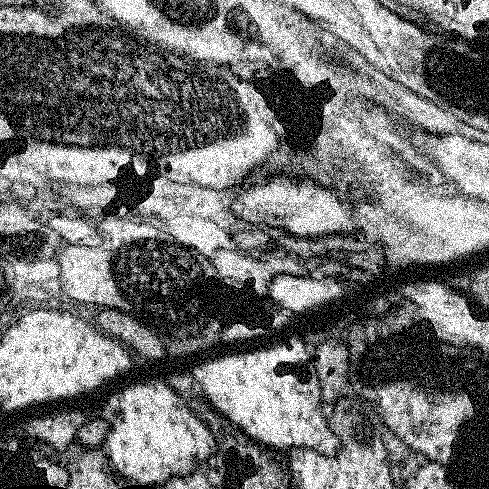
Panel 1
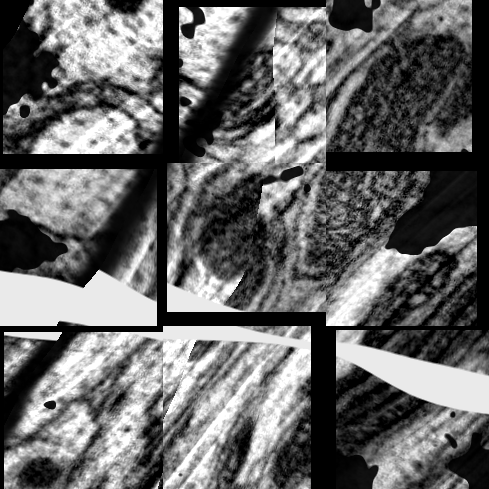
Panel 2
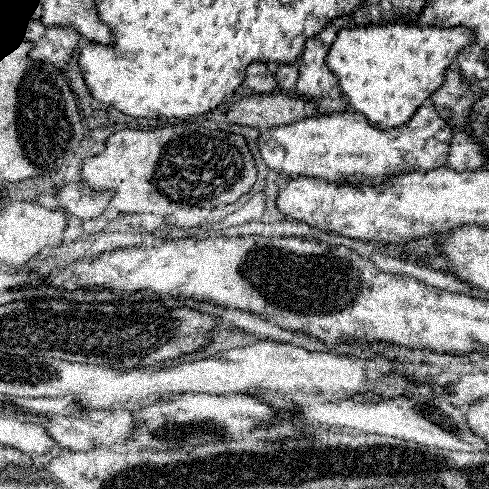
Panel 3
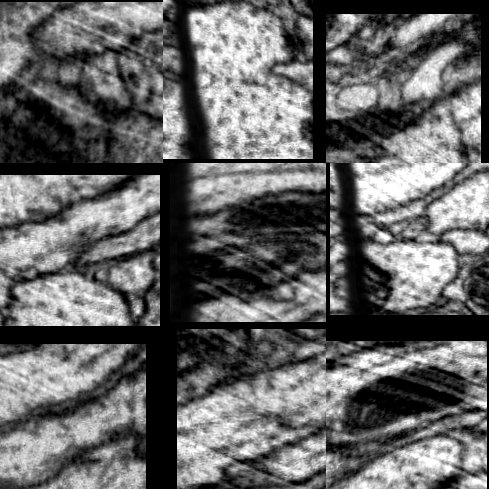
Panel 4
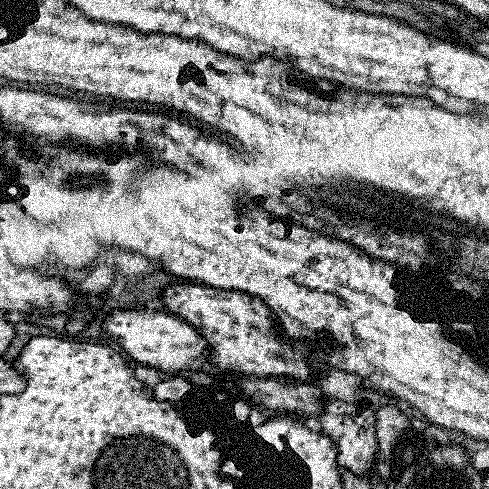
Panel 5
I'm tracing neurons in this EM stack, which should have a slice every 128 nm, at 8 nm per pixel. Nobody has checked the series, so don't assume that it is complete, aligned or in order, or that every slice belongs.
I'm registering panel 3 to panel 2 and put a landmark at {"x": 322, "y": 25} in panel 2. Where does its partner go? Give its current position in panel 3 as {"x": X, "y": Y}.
{"x": 73, "y": 183}

